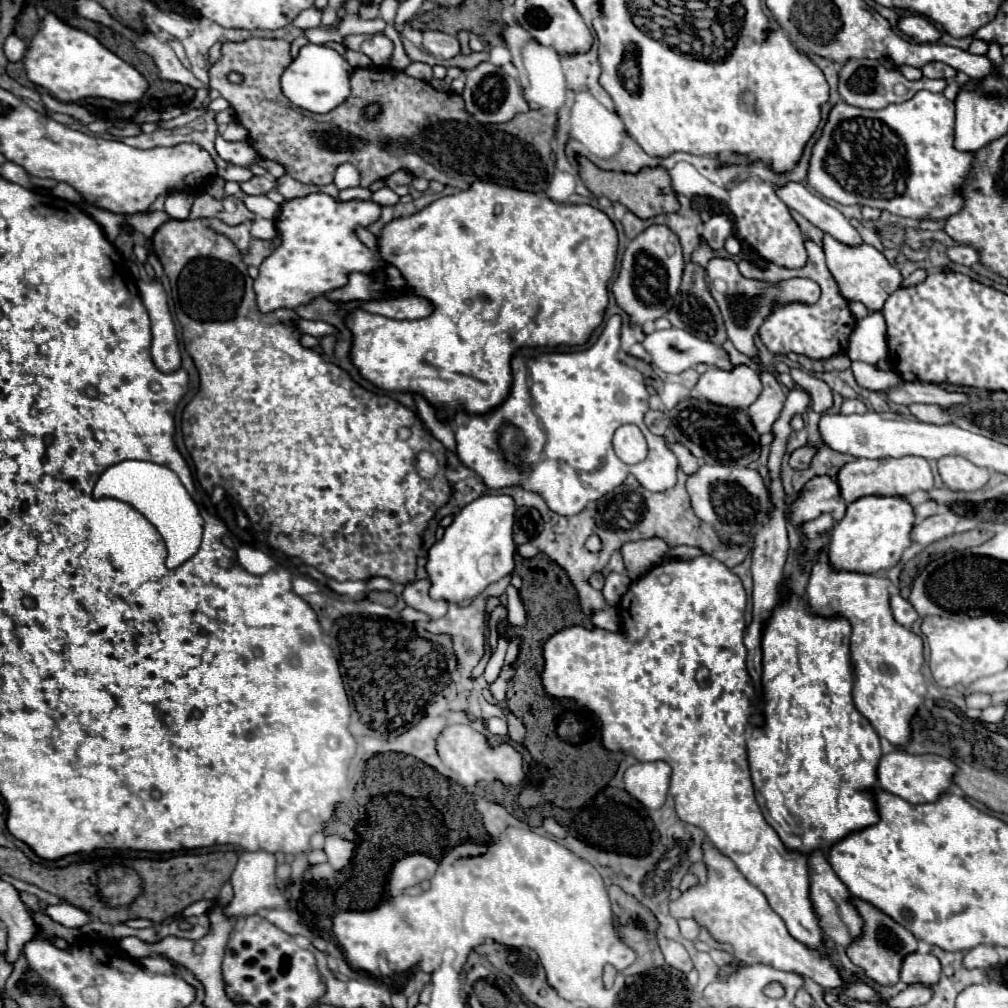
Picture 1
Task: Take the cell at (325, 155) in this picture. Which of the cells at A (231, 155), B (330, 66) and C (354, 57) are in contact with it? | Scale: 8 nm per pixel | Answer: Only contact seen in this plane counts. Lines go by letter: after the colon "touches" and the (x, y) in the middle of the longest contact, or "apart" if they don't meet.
A: touches (253, 146)
B: touches (318, 113)
C: touches (363, 66)

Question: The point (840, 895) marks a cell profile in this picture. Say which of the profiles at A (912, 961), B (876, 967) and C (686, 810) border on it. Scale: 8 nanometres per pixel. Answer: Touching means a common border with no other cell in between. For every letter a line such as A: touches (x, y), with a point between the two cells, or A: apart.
A: apart
B: touches (862, 918)
C: touches (811, 900)

